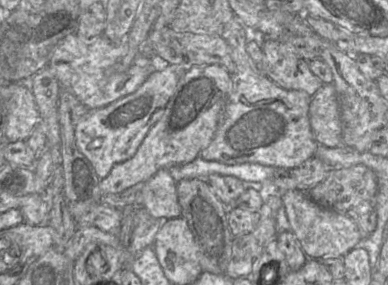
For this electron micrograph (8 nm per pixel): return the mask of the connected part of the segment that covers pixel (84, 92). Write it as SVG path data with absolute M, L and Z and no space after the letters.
M70 34L52 49L48 67L54 73L62 89L72 92L88 110L99 109L134 93L146 81L150 74L157 69L157 66L164 65L163 60L155 55L153 55L153 58L138 55L126 71L116 73L114 71L114 65L120 61L127 51L128 47L125 40L120 43L112 43L104 36L81 39L77 34Z

